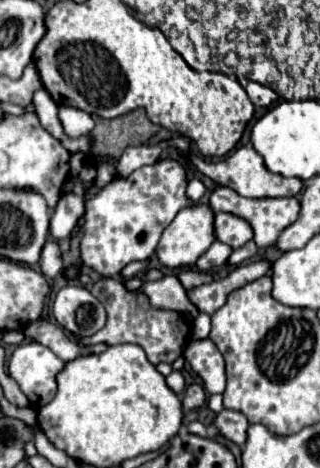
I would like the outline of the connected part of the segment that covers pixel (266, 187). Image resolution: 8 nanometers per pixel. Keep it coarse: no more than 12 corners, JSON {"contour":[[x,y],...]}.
{"contour":[[253,147],[189,163],[243,197],[295,197],[301,179],[271,173]]}

